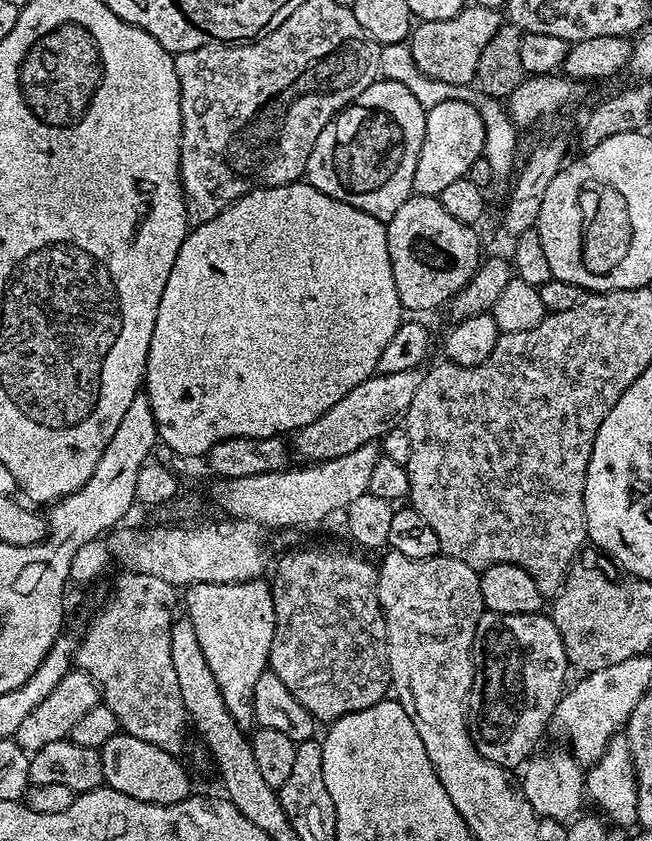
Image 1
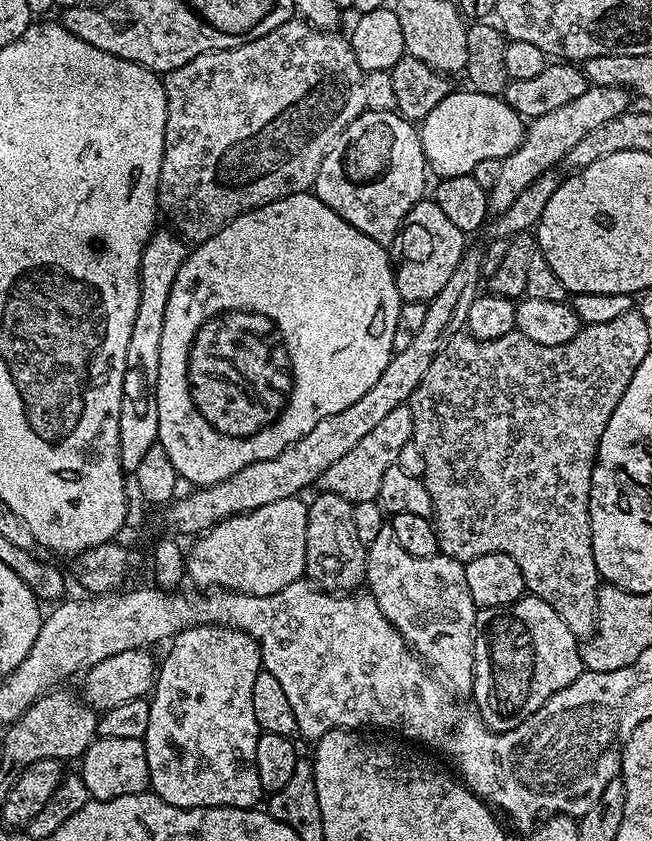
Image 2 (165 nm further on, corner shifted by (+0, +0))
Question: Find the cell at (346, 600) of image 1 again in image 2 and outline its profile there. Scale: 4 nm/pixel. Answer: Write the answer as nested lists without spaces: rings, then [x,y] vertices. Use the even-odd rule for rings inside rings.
[[[320,492],[308,504],[308,525],[306,526],[306,566],[304,571],[311,583],[324,590],[335,590],[348,594],[359,589],[365,583],[366,562],[368,554],[362,538],[358,538],[358,529],[354,527],[354,510],[352,503],[338,494]]]

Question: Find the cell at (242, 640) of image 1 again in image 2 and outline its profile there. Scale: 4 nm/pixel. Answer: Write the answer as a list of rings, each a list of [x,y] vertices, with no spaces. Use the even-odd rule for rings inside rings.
[[[199,624],[173,636],[167,648],[148,700],[150,722],[143,738],[151,791],[162,802],[170,802],[170,806],[256,808],[266,796],[262,782],[258,782],[256,747],[261,730],[254,718],[252,701],[254,678],[262,670],[259,644],[237,628]]]

